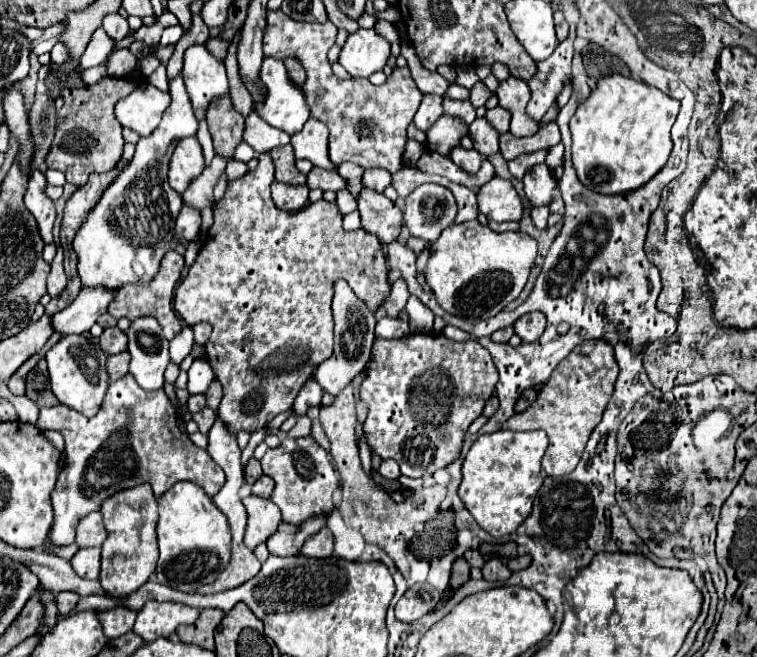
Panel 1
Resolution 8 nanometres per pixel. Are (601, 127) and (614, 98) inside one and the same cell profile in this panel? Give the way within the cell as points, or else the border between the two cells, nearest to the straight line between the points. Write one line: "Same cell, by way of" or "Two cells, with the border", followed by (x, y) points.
Same cell, by way of (603, 123)

